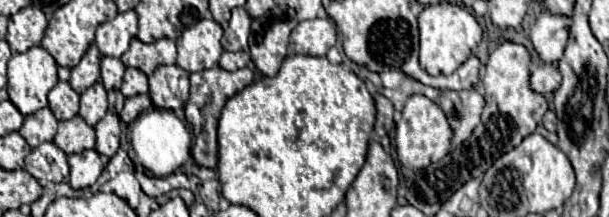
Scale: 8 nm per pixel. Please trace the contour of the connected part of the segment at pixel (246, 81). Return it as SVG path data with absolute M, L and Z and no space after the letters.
M212 67L212 69L204 69L198 73L190 75L190 99L184 105L186 111L186 121L192 125L192 133L194 133L194 149L192 149L192 157L200 167L208 167L208 169L216 169L218 167L218 135L216 135L216 127L218 127L218 119L222 113L222 107L226 105L226 101L230 97L234 97L238 91L242 91L244 87L248 87L252 83L254 75L248 67L238 69L234 73L224 71L222 67Z

